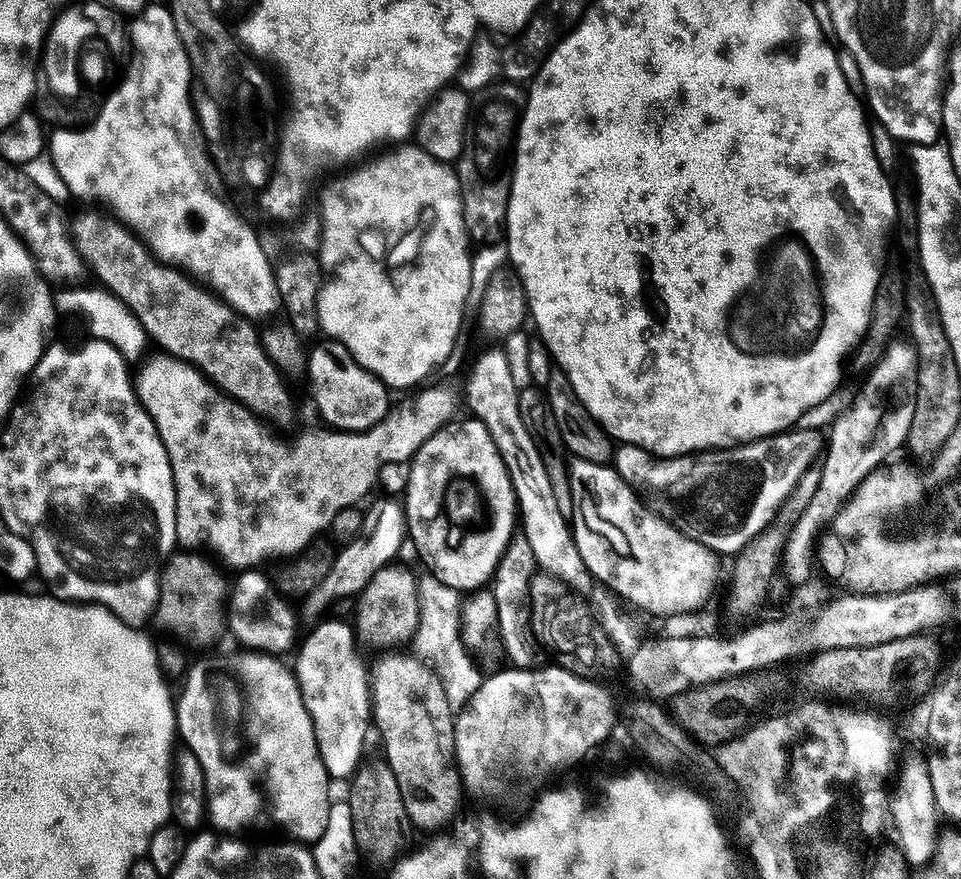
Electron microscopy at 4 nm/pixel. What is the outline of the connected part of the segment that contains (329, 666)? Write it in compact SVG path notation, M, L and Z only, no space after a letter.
M340 618L321 619L316 629L299 645L294 671L302 702L312 719L318 754L333 781L347 781L360 767L364 739L372 720L370 672L356 649L358 637L351 623Z

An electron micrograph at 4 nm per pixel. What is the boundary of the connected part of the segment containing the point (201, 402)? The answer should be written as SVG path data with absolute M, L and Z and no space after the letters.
M156 355L160 356L141 370L140 377L135 377L134 387L170 458L176 491L176 543L184 550L203 550L221 565L229 564L235 570L252 570L271 556L291 558L304 551L319 532L331 529L338 510L361 503L359 500L375 486L384 464L407 465L426 438L457 415L456 396L450 389L424 386L412 394L417 396L401 404L393 403L388 413L365 432L306 432L294 448L288 449L267 436L252 413L220 392L200 369L175 356Z

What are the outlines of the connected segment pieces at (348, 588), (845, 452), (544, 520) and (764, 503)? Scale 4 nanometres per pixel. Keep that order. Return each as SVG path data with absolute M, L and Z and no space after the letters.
M399 499L384 500L372 509L364 512L364 530L359 536L347 541L341 552L335 553L326 578L303 601L304 608L310 615L319 617L320 611L327 609L333 600L343 600L355 597L387 564L393 563L400 552L400 547L406 544L406 525L404 522L404 506Z
M899 340L889 341L884 350L883 355L875 366L869 369L867 376L863 379L864 383L858 394L853 395L851 402L847 409L843 411L838 418L830 425L828 432L829 441L834 441L834 452L827 456L825 467L823 467L822 482L819 483L818 491L810 500L810 505L802 513L804 517L804 534L808 536L812 530L820 530L820 526L824 526L830 518L834 517L839 506L842 504L837 501L838 494L845 492L850 494L855 491L858 485L864 481L865 476L872 472L877 466L881 465L883 460L891 457L893 452L905 445L909 430L912 426L912 419L914 419L914 412L916 412L916 404L914 400L907 400L907 402L898 403L890 419L883 422L880 426L880 412L877 408L878 402L876 400L876 388L888 388L900 381L914 366L918 364L917 349L909 342L898 342Z
M503 347L488 348L473 362L468 381L464 384L464 396L472 411L469 413L480 420L486 430L490 430L490 438L494 438L494 446L498 446L498 454L510 474L516 495L518 524L522 529L522 538L530 542L537 569L556 576L573 592L588 594L594 587L592 575L588 572L586 562L582 562L582 554L578 554L569 519L562 514L562 510L558 510L558 501L554 498L550 474L546 474L540 449L534 438L530 438L526 426L522 426L522 414L518 414L518 390L514 386L514 378L510 378L510 362L506 362Z
M796 428L775 436L750 440L746 444L716 446L707 452L689 452L667 458L654 458L653 453L639 444L620 444L614 452L614 467L651 512L674 525L683 536L717 554L739 554L774 519L780 510L780 503L790 494L790 490L794 490L798 478L802 478L809 466L817 463L816 455L823 444L826 440L819 428Z

